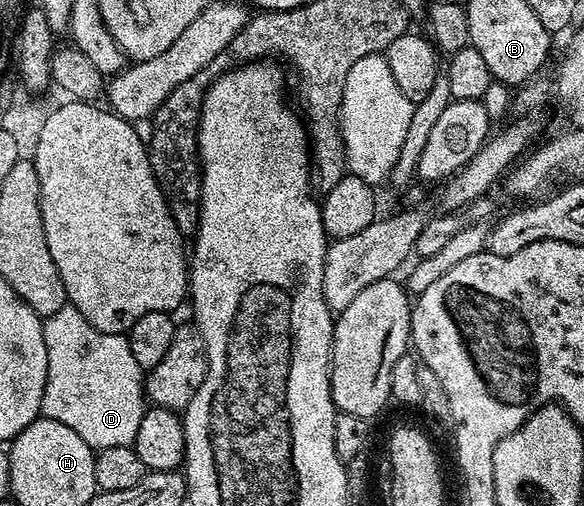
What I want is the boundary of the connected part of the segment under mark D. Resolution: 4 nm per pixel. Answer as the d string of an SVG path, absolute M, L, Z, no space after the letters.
M71 306L58 310L58 314L50 314L43 325L48 377L42 394L42 415L54 422L62 422L62 426L70 426L70 430L74 430L74 434L78 434L78 438L93 450L135 445L138 422L146 411L146 372L134 359L127 335L103 332L90 326L90 322L86 322L86 318Z

